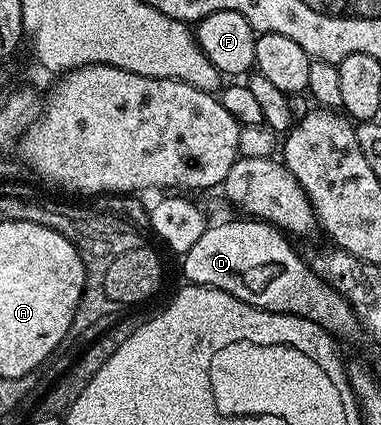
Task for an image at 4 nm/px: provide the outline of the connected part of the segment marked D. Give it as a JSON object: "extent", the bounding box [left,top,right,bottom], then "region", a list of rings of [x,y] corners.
{"extent":[182,218,361,341],"region":[[[258,218],[242,219],[227,220],[224,224],[212,223],[205,230],[205,234],[201,234],[201,238],[197,238],[197,242],[193,242],[193,246],[189,246],[189,250],[182,253],[183,276],[187,279],[184,281],[188,285],[200,284],[203,288],[216,288],[249,306],[266,312],[286,312],[288,316],[300,316],[303,320],[312,320],[314,324],[321,326],[340,341],[351,340],[361,332],[360,320],[349,306],[349,302],[345,302],[345,298],[341,298],[341,294],[337,294],[333,286],[329,286],[307,265],[301,252],[299,256],[298,250],[286,240],[288,237],[284,229]]]}

